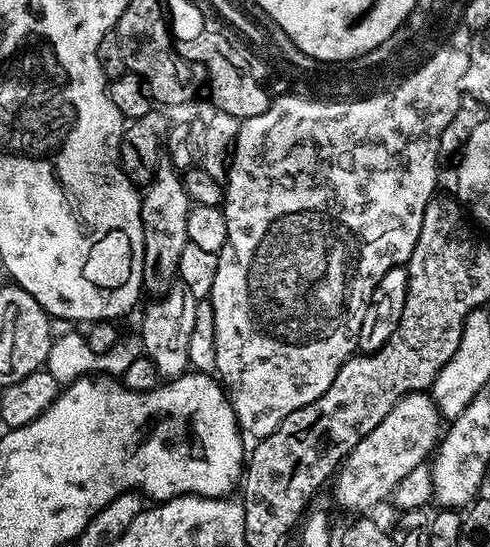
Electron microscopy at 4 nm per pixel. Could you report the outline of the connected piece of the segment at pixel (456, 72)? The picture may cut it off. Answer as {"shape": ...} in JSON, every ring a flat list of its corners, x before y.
{"shape":[[446,46,437,50,416,71,414,79,408,80,393,96,361,104,309,104,300,100,283,100,280,105,265,110,265,114,257,114,257,118,240,123,234,151,230,154,225,199,221,205,227,227,227,241,217,253,217,275,213,277,213,290,209,299,215,326,215,372,229,389,235,417,248,437,255,436,256,441,264,440,273,434,273,430,277,430,277,426,281,426,281,422,285,422,285,418,289,418,289,414,293,414,293,410,301,410,317,402,317,398,321,398,321,394,333,386,333,378,337,378,341,366,356,355,361,326,374,290,391,268,406,265,417,246,425,210,437,192,435,183,439,180,439,152,445,126,453,122,457,110,465,104,463,75,465,70,469,70,470,61,466,47]]}

